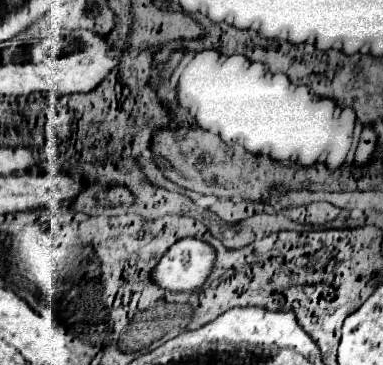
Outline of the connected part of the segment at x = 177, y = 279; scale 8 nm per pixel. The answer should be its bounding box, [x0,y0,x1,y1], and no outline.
[153,239,215,291]

